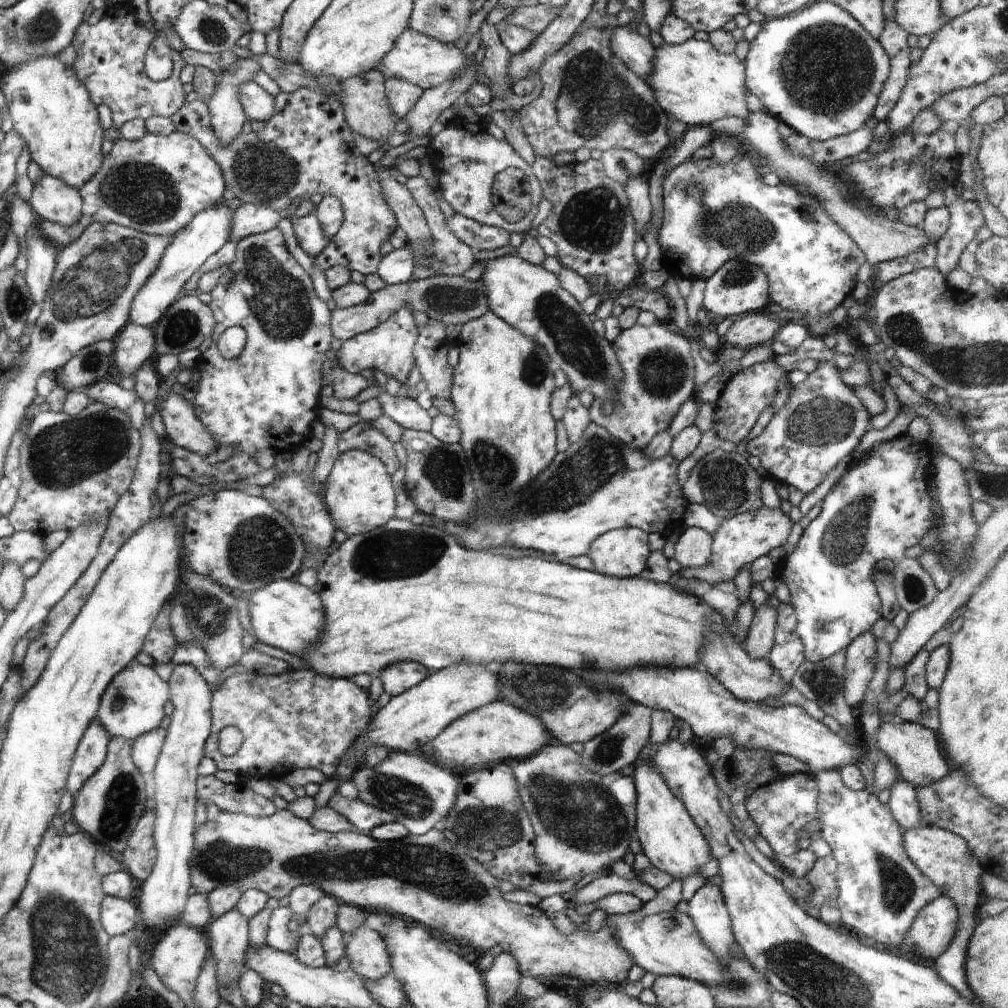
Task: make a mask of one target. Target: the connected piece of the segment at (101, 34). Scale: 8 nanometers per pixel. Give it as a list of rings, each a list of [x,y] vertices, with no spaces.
[[[131,4],[125,7],[129,10],[125,17],[107,16],[94,26],[82,23],[71,43],[76,51],[74,72],[90,92],[93,103],[106,105],[110,109],[116,128],[134,118],[145,121],[153,116],[171,117],[184,106],[187,95],[180,81],[180,70],[186,62],[176,50],[172,49],[173,71],[170,78],[154,81],[146,74],[145,52],[156,40],[156,32],[138,26],[136,9]]]

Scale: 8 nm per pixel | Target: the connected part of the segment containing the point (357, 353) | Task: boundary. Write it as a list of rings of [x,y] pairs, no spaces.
[[[404,306],[398,312],[394,312],[388,320],[381,322],[376,328],[371,328],[368,332],[357,334],[350,340],[342,341],[340,356],[340,366],[351,374],[368,374],[374,368],[384,372],[386,376],[396,378],[398,382],[406,382],[410,370],[415,364],[413,348],[416,342],[418,327],[414,323],[413,311]]]

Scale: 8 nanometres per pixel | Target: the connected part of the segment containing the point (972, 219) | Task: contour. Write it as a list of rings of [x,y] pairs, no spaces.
[[[959,190],[958,195],[959,196],[954,200],[954,203],[947,207],[950,214],[950,226],[948,227],[946,234],[944,234],[941,239],[934,242],[936,250],[938,250],[938,256],[936,256],[936,268],[944,276],[946,276],[950,270],[954,270],[954,268],[958,266],[960,255],[966,249],[966,245],[974,238],[974,236],[976,236],[980,228],[985,226],[985,220],[977,201],[964,200],[964,198],[960,196]]]

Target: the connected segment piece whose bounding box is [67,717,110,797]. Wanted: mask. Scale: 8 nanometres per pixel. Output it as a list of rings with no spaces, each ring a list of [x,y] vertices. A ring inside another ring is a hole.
[[[97,718],[86,728],[85,736],[82,736],[78,744],[77,755],[74,756],[74,764],[70,770],[69,783],[70,794],[74,797],[82,788],[88,778],[102,766],[108,754],[110,736]]]

